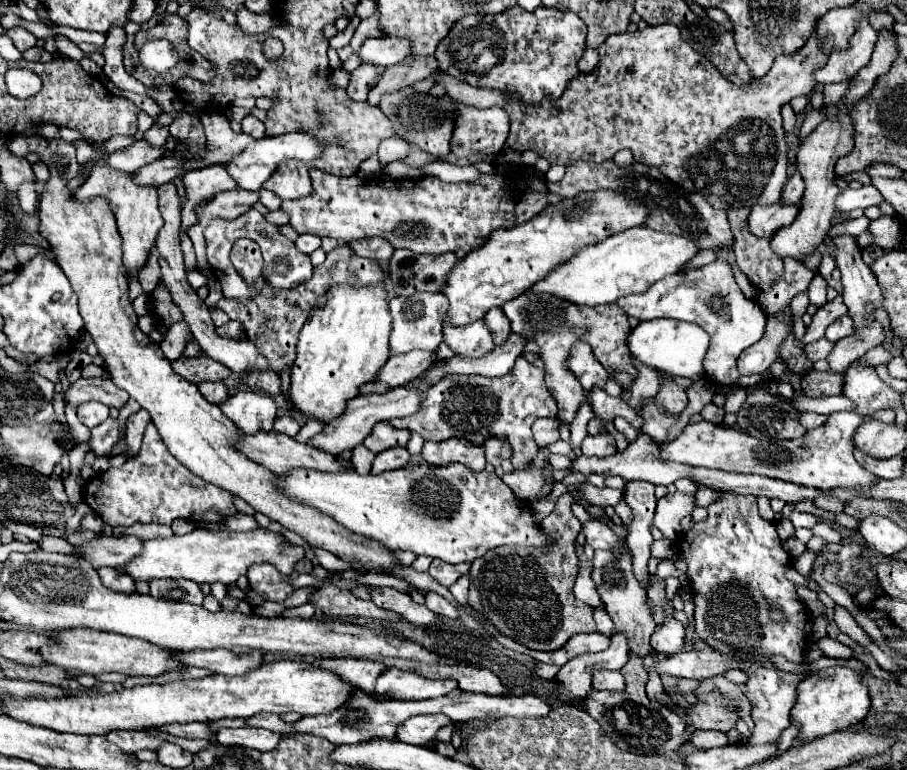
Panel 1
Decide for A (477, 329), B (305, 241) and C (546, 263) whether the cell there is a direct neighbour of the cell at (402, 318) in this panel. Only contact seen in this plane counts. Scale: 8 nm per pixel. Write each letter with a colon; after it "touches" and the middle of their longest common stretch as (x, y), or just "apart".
A: touches (442, 332)
B: apart
C: touches (446, 307)

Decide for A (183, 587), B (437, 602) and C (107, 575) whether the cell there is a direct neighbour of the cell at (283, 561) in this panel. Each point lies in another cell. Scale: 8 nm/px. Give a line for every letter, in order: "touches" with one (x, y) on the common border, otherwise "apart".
A: touches (174, 578)
B: apart
C: touches (126, 574)

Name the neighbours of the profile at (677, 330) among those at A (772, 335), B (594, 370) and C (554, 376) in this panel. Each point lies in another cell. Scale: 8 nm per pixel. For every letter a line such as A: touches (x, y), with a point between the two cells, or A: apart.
A: apart
B: apart
C: touches (628, 344)

